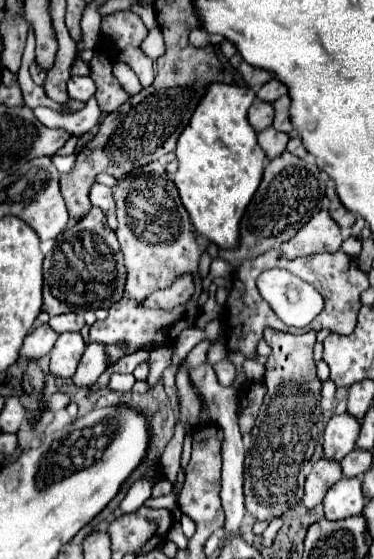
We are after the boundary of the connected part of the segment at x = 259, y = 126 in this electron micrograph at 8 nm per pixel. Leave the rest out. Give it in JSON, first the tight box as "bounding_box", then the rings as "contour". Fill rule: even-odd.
{"bounding_box":[248,99,274,133],"contour":[[[256,99],[248,111],[248,121],[250,121],[252,129],[256,133],[260,133],[272,125],[272,119],[274,119],[274,107],[270,103]]]}

